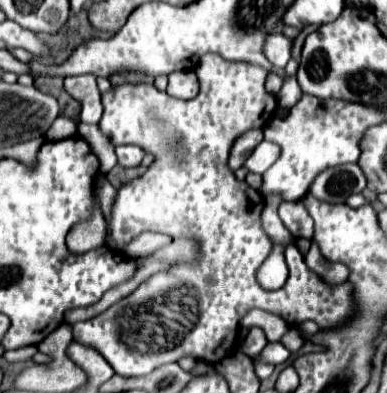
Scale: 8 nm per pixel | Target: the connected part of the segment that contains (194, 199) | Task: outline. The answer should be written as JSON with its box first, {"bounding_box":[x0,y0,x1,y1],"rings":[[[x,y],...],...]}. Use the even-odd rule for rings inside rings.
{"bounding_box":[71,55,353,377],"rings":[[[203,55],[201,63],[195,67],[195,73],[199,77],[201,91],[191,101],[169,97],[167,93],[157,91],[157,87],[149,83],[123,83],[103,93],[105,113],[99,121],[101,131],[115,146],[120,143],[139,145],[145,153],[155,157],[147,173],[117,189],[117,199],[113,203],[112,219],[108,228],[115,245],[120,247],[145,231],[163,233],[171,239],[187,237],[199,243],[199,255],[193,263],[181,263],[165,273],[151,275],[145,283],[141,283],[141,287],[137,287],[137,291],[133,291],[133,295],[117,301],[113,307],[89,321],[71,325],[73,341],[85,343],[85,347],[97,347],[97,351],[101,351],[101,355],[109,359],[109,365],[115,369],[115,373],[123,377],[147,375],[153,369],[177,361],[185,355],[217,363],[231,353],[237,341],[241,317],[255,307],[279,315],[288,325],[292,323],[292,327],[311,319],[317,323],[319,330],[339,329],[345,319],[353,319],[353,295],[349,295],[349,281],[329,287],[329,283],[309,271],[295,242],[289,243],[289,247],[285,249],[289,279],[281,289],[265,291],[255,279],[257,269],[273,249],[273,241],[269,239],[269,235],[265,235],[261,227],[261,211],[265,203],[259,191],[251,189],[245,181],[237,181],[235,173],[227,165],[227,159],[229,149],[241,133],[263,127],[263,123],[267,123],[277,111],[277,97],[273,97],[271,101],[271,93],[265,91],[267,71],[251,63],[227,63],[219,55]],[[175,289],[179,293],[181,303],[177,321],[163,317],[155,311],[155,301]]]}

